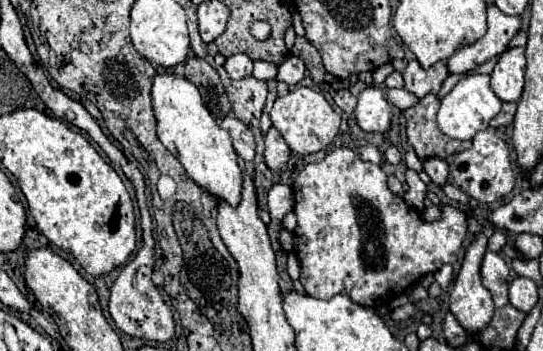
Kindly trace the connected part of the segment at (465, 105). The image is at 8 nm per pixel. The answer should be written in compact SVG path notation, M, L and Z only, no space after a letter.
M467 75L441 99L437 125L451 139L471 141L479 131L489 127L489 121L501 111L501 103L503 101L489 87L489 75Z

